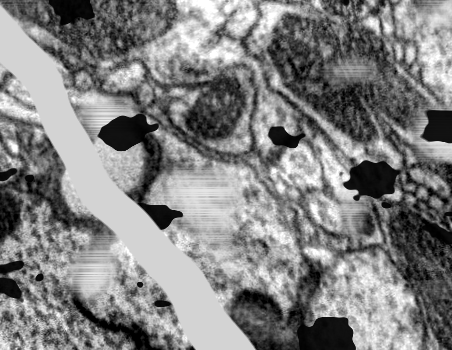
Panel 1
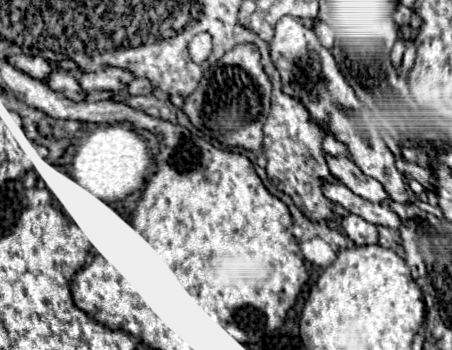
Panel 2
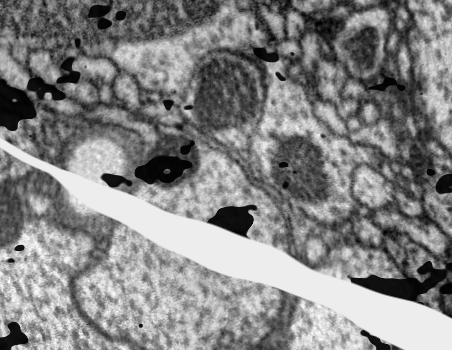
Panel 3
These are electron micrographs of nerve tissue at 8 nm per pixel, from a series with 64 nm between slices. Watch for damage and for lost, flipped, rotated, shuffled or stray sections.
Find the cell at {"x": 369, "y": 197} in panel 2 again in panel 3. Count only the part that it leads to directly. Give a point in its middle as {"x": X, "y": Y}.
{"x": 372, "y": 188}

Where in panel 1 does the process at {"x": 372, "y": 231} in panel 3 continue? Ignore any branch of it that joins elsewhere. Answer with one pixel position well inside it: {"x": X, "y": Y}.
{"x": 329, "y": 214}

